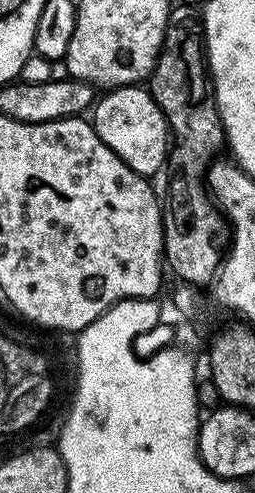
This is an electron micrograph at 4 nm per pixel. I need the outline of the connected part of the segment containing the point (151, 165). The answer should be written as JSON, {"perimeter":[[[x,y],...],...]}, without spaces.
{"perimeter":[[[137,84],[118,86],[103,96],[105,98],[101,102],[99,99],[90,110],[90,121],[98,137],[134,172],[153,176],[163,166],[165,169],[170,158],[170,131],[162,108],[158,108],[151,93]]]}

